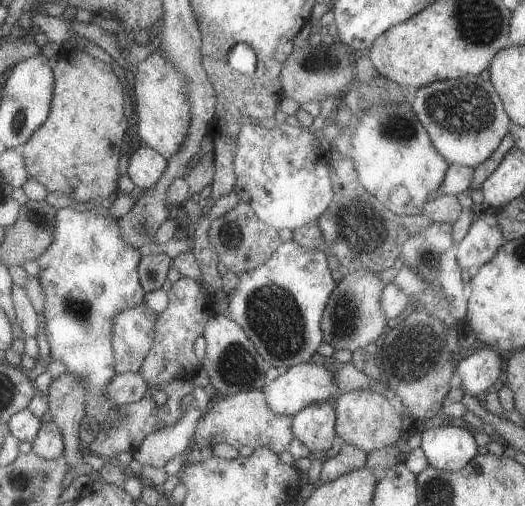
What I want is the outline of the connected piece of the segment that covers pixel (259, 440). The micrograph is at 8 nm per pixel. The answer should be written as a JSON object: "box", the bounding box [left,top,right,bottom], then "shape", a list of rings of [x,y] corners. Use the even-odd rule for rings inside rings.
{"box":[195,390,296,454],"shape":[[[250,390],[235,396],[218,396],[209,404],[209,412],[202,416],[196,427],[195,443],[200,447],[214,447],[228,443],[238,449],[240,444],[252,448],[268,447],[277,454],[289,449],[296,439],[294,416],[277,414],[268,403],[264,390]]]}

